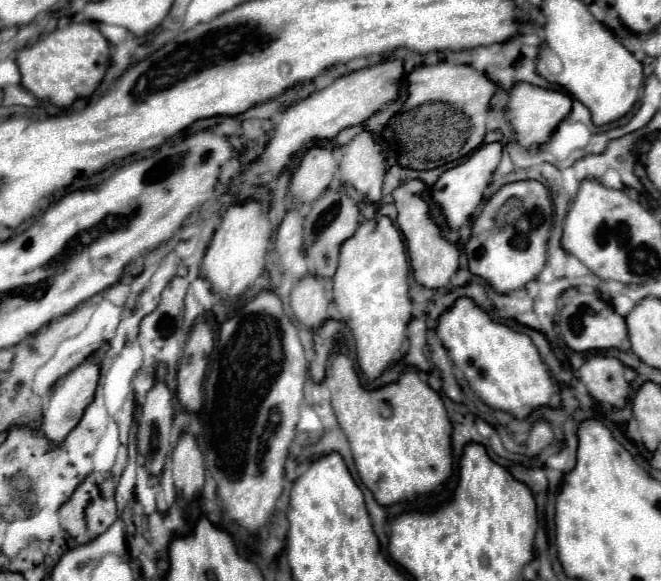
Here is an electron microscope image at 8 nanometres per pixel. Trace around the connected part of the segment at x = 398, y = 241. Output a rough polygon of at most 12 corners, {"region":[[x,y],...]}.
{"region":[[387,216],[341,246],[333,302],[373,382],[401,350],[409,264]]}

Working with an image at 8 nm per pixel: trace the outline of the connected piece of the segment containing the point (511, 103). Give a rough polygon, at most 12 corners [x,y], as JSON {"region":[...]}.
{"region":[[515,82],[505,108],[521,146],[541,146],[571,96]]}

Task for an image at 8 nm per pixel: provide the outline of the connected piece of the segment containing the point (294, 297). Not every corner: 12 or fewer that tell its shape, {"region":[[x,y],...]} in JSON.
{"region":[[303,278],[291,292],[299,324],[317,330],[327,320],[323,282]]}

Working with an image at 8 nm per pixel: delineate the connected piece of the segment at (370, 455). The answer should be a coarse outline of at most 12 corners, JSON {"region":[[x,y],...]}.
{"region":[[351,358],[325,382],[381,506],[453,474],[441,396],[409,370],[365,390]]}

